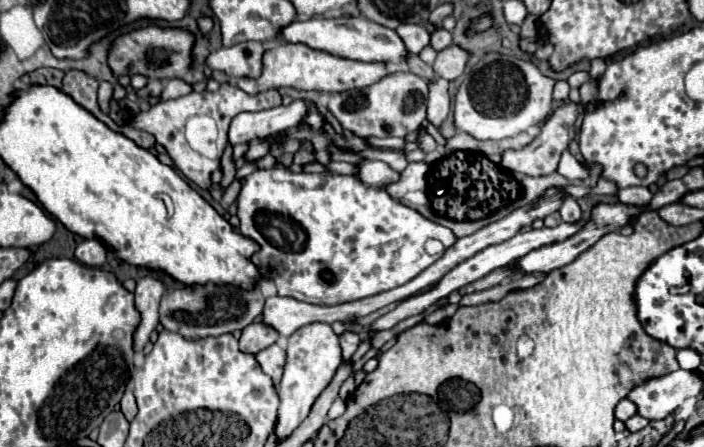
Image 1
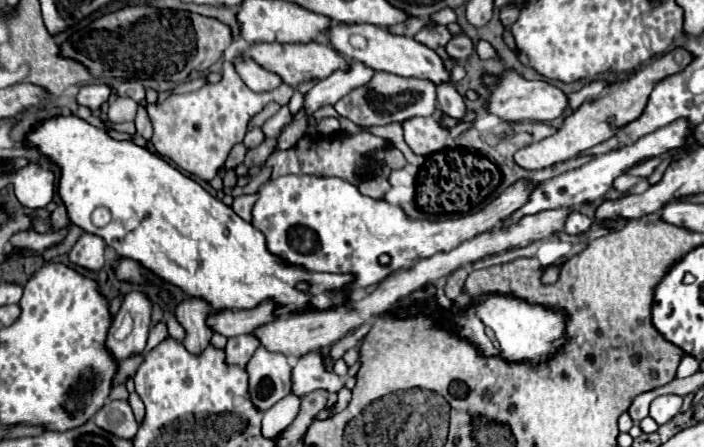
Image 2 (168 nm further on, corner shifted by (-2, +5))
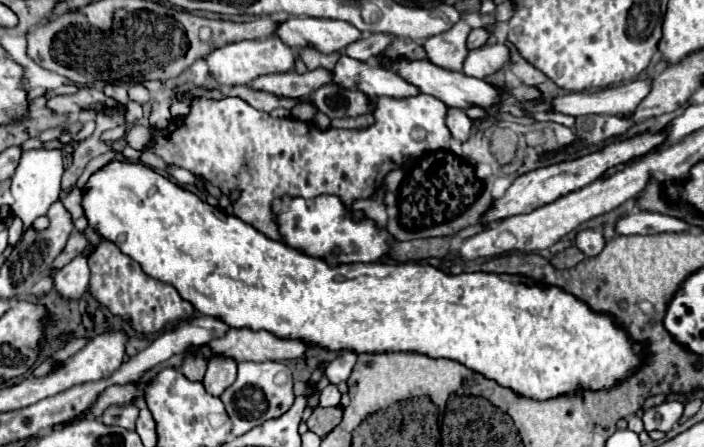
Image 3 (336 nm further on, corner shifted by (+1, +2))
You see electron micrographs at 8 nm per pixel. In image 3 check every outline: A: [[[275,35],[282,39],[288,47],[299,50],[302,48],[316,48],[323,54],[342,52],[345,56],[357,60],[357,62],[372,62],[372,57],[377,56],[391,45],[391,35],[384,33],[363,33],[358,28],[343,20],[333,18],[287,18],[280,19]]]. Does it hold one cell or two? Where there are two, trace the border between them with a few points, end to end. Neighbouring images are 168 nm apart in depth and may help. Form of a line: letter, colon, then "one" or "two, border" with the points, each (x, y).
A: two, border (363, 33), (352, 42), (341, 51)

